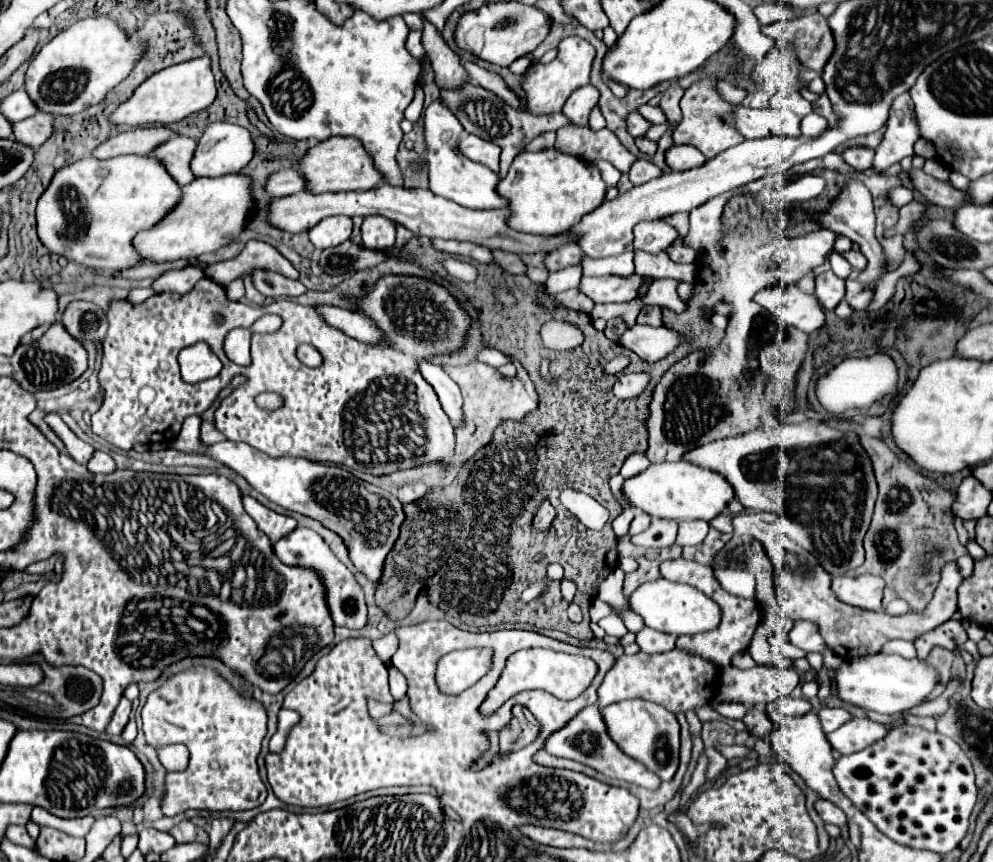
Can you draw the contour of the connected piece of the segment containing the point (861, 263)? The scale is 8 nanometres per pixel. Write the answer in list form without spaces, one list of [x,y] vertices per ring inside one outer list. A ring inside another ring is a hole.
[[[848,251],[848,253],[844,253],[844,257],[846,257],[846,261],[848,261],[854,269],[858,269],[858,271],[862,271],[862,269],[866,267],[866,257],[864,257],[860,251]]]

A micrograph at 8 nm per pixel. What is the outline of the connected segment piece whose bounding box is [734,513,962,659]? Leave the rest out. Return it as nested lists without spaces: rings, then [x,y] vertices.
[[[740,513],[734,517],[734,533],[742,535],[742,529],[746,529],[746,533],[748,533],[748,529],[754,531],[752,537],[764,545],[766,555],[772,555],[772,559],[776,563],[774,585],[776,585],[776,599],[778,599],[780,607],[786,611],[786,615],[792,621],[808,619],[808,621],[816,623],[824,641],[828,643],[828,647],[832,647],[836,651],[838,657],[858,659],[858,657],[876,655],[882,651],[884,643],[892,641],[892,639],[914,641],[920,635],[924,635],[924,633],[936,629],[938,625],[946,623],[948,619],[952,619],[952,615],[958,611],[956,589],[960,587],[962,577],[958,573],[956,563],[944,565],[938,589],[922,613],[906,613],[906,615],[894,617],[894,615],[888,615],[886,611],[868,611],[868,609],[860,609],[860,607],[842,603],[830,587],[832,575],[828,575],[828,571],[824,571],[824,567],[820,567],[820,563],[816,563],[812,553],[804,551],[800,545],[792,543],[788,537],[780,537],[774,541],[770,525],[774,521],[778,521],[776,517],[778,515],[774,515],[774,513]]]

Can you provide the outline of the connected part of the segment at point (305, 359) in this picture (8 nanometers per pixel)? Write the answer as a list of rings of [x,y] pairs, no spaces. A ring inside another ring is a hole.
[[[298,345],[296,355],[298,355],[298,359],[300,359],[304,365],[308,365],[308,367],[318,367],[318,365],[322,365],[322,355],[320,355],[312,345]]]

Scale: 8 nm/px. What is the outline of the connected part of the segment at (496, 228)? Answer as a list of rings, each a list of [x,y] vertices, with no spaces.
[[[378,185],[368,191],[344,191],[344,193],[300,193],[290,197],[280,197],[270,203],[270,223],[282,231],[288,233],[302,233],[312,229],[318,221],[330,215],[382,215],[394,223],[400,223],[414,231],[416,235],[424,237],[440,237],[440,239],[456,239],[456,241],[470,241],[476,245],[484,245],[488,249],[504,249],[510,253],[524,251],[524,253],[536,253],[536,251],[552,251],[552,247],[560,247],[564,243],[570,243],[570,239],[564,237],[536,237],[520,231],[512,231],[506,225],[508,209],[490,209],[490,211],[474,211],[460,207],[444,197],[434,195],[430,189],[406,189],[406,187],[394,187],[394,185]]]

